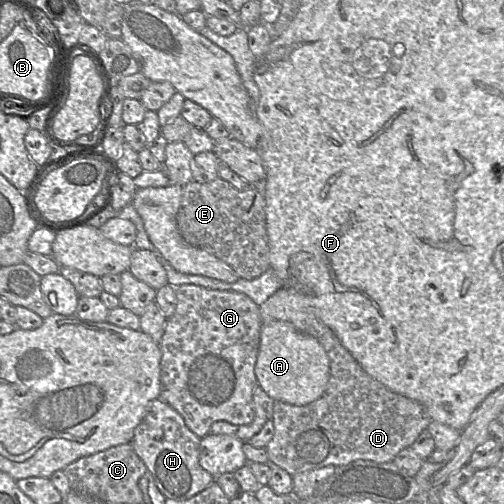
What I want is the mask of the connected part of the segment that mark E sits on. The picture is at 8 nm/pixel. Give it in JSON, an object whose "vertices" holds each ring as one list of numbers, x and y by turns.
{"vertices":[[221,178,208,183,190,182,183,186,176,221,187,243,231,266,239,278,253,280,270,267,265,199,255,189,239,191]]}

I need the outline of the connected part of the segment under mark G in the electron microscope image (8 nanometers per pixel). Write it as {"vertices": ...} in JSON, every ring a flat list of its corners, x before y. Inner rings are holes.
{"vertices":[[183,284,173,288,175,288,177,297,175,313,172,317,167,319,163,336,159,342,161,349,161,392,159,398,173,407,183,417,186,426,199,438,209,434,211,425,217,421,226,421,234,425,250,424,255,416,253,391,258,385,255,375,255,364,258,357,260,335,263,325,260,316,260,307,247,295,234,291,212,290,193,284]]}

